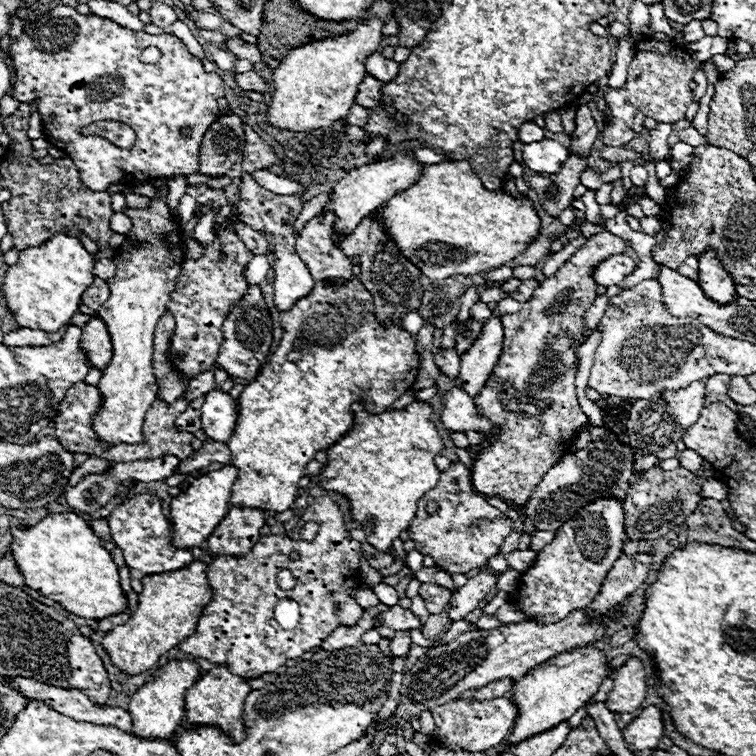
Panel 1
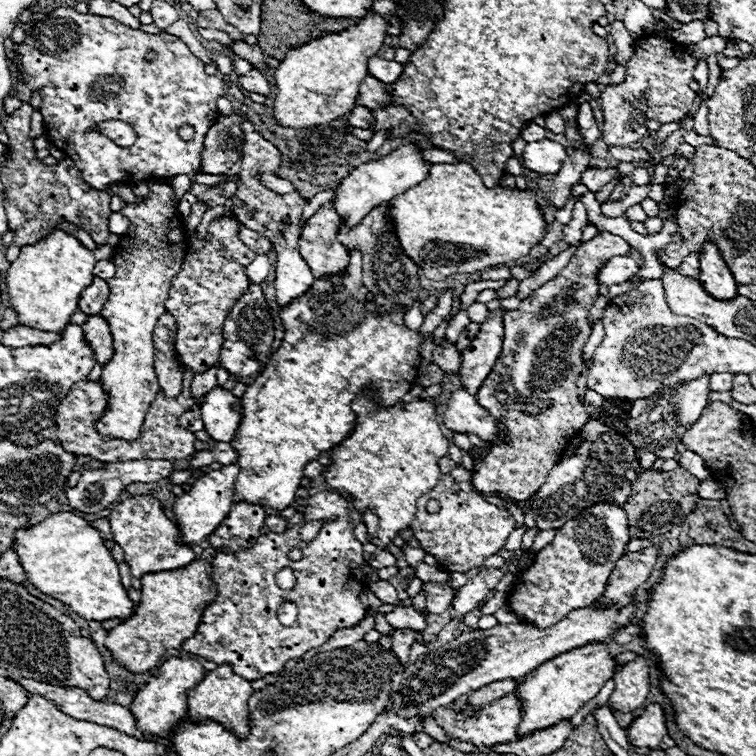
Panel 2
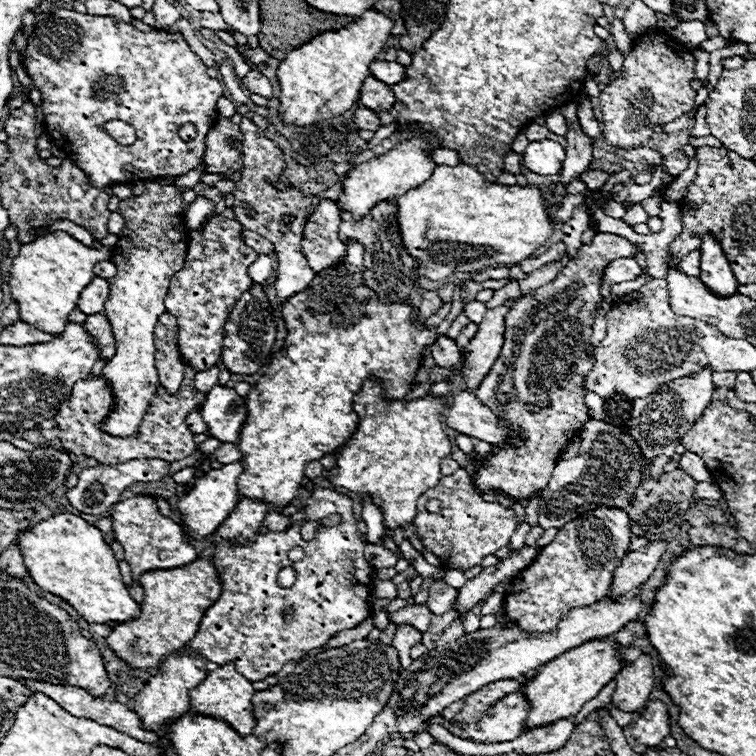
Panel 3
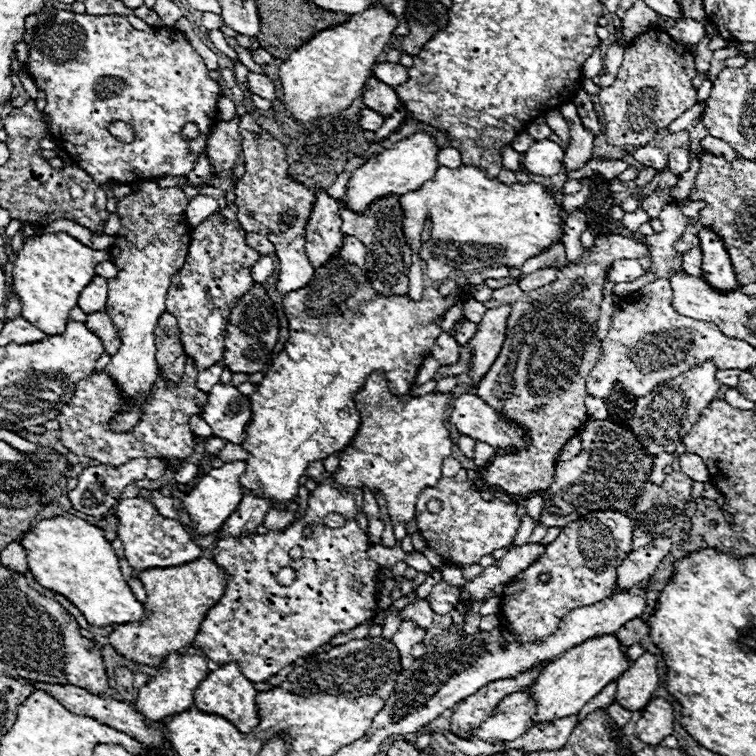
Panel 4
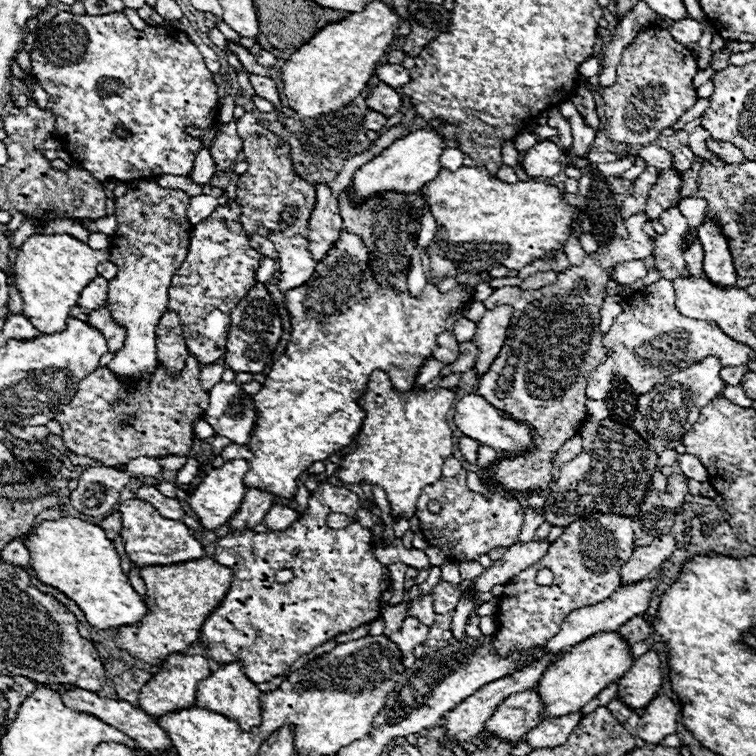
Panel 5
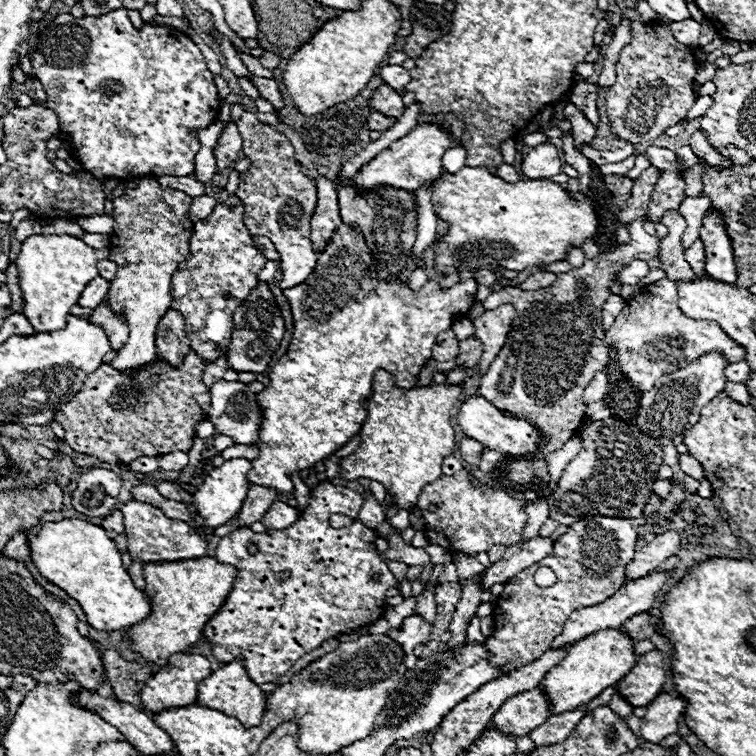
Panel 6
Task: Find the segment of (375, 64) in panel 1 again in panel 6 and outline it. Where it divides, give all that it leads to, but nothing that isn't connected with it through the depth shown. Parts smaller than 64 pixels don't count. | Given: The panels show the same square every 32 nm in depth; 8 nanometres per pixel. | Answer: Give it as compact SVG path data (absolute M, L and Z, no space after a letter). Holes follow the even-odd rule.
M392 64L382 66L382 68L378 70L378 74L380 74L380 78L382 78L390 88L394 88L396 92L404 92L406 84L412 80L412 78L410 78L410 72L408 72L406 68L402 68L402 66L392 66Z

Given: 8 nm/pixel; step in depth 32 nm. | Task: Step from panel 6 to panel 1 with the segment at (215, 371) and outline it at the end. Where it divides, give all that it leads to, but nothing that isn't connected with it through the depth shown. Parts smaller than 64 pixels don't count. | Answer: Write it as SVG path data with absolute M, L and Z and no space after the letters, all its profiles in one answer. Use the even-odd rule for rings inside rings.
M214 368L208 372L202 372L200 376L196 376L194 380L190 380L188 388L186 388L186 396L188 400L194 400L206 392L210 392L212 388L216 388L216 380L214 380Z

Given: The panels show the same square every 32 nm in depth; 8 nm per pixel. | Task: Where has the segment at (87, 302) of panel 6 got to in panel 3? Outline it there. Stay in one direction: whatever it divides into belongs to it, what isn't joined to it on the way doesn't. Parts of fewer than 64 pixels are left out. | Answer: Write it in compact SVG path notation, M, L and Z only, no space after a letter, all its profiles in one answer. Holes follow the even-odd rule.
M96 276L92 280L92 284L88 284L88 288L84 288L84 292L80 294L78 300L78 308L84 314L96 314L104 310L104 302L108 300L108 282L100 276Z

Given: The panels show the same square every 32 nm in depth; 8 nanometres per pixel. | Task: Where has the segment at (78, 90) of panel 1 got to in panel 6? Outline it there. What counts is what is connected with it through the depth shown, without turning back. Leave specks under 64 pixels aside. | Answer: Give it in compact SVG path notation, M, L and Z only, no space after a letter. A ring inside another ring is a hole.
M126 8L112 10L102 16L82 16L74 18L70 14L58 14L46 30L40 34L40 42L36 50L32 52L32 68L34 76L40 80L44 92L46 92L46 104L60 116L60 130L62 134L68 134L70 138L70 154L84 166L86 172L94 174L96 178L142 178L142 176L190 176L194 172L194 158L200 150L200 140L198 140L198 130L208 128L212 120L218 118L220 114L220 96L218 88L214 84L214 74L206 68L204 56L198 50L198 46L180 30L172 26L154 26L150 22L144 22L142 28L134 28L134 24L128 18Z

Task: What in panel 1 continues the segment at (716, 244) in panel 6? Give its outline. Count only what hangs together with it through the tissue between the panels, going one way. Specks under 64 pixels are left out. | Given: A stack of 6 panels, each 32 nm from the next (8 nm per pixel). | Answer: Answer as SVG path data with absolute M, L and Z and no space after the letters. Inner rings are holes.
M708 248L700 256L698 284L704 288L704 292L708 292L708 296L712 296L712 300L720 302L736 300L736 284L732 276L724 270L722 262L716 258L716 252L712 248Z

